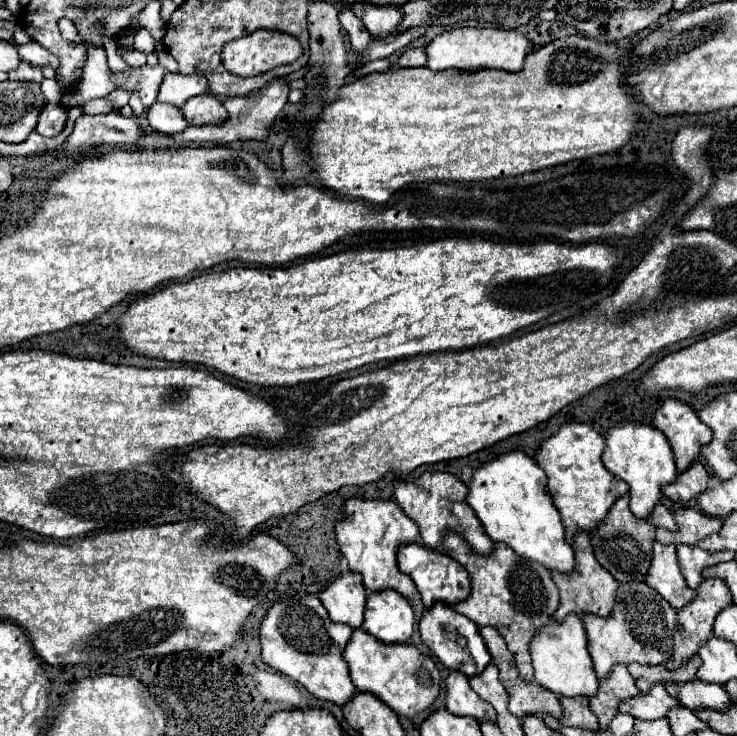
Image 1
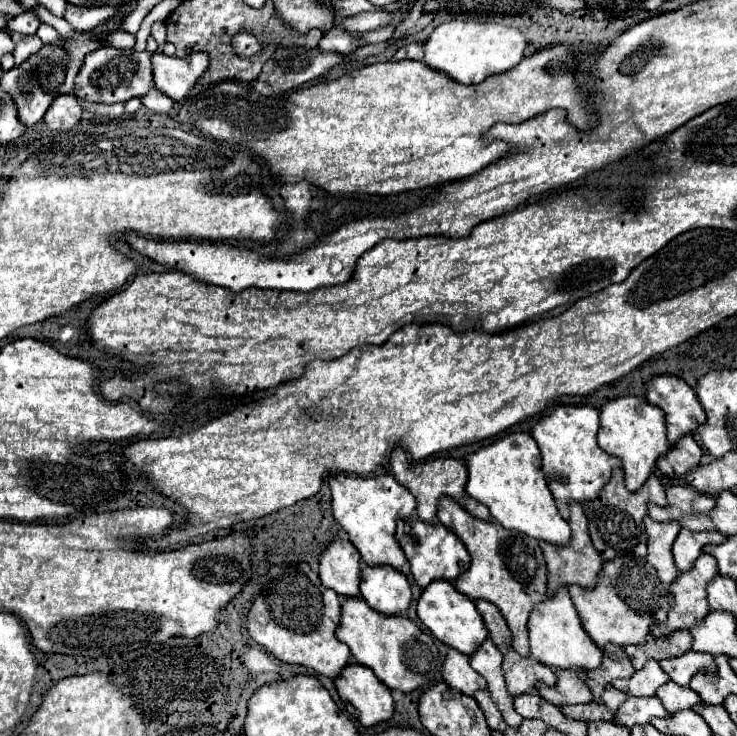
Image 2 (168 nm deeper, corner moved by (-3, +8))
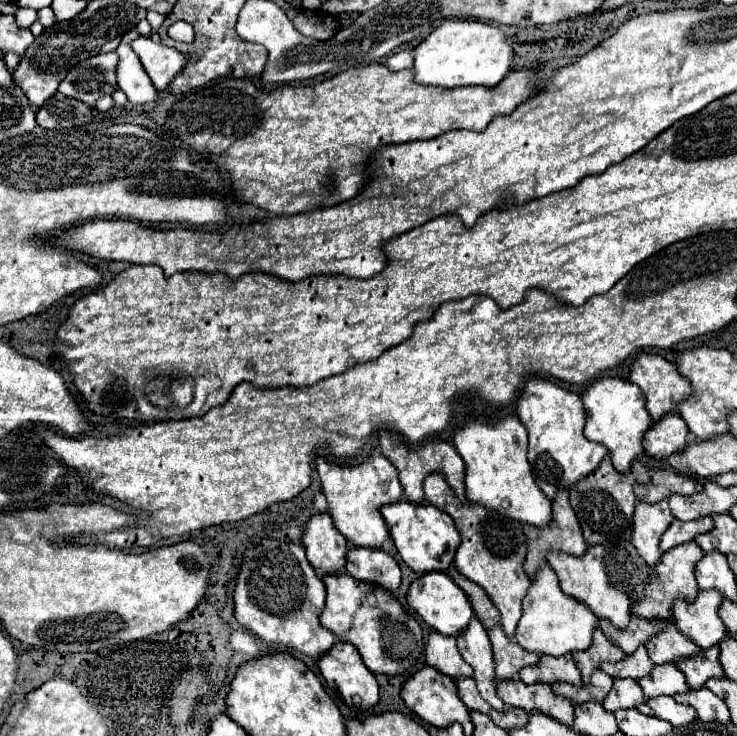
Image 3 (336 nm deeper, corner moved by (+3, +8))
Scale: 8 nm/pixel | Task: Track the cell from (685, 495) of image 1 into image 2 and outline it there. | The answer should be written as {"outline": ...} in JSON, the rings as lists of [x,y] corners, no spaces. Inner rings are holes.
{"outline":[[[686,434],[678,440],[678,444],[670,446],[670,450],[656,460],[656,466],[666,476],[684,476],[700,464],[700,458],[700,446],[692,438],[692,434]]]}

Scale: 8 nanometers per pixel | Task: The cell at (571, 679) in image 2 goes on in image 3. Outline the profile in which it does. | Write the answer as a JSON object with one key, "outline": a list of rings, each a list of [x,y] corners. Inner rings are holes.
{"outline":[[[542,656],[538,666],[528,666],[524,668],[518,678],[524,684],[536,684],[536,682],[544,682],[544,684],[554,684],[554,682],[566,682],[572,684],[576,688],[582,686],[580,682],[580,672],[572,660],[572,656]]]}

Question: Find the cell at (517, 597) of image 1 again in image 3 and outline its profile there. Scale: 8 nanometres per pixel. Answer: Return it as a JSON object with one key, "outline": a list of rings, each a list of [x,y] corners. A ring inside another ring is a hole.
{"outline":[[[430,474],[424,480],[424,494],[426,502],[448,512],[460,532],[460,546],[454,558],[454,566],[458,574],[472,580],[490,596],[494,606],[500,610],[502,628],[510,640],[514,640],[514,632],[518,620],[522,616],[522,598],[528,592],[530,578],[524,572],[524,558],[526,558],[526,536],[522,534],[522,524],[500,516],[498,512],[486,510],[480,504],[464,506],[456,500],[454,492],[446,484],[442,474]]]}

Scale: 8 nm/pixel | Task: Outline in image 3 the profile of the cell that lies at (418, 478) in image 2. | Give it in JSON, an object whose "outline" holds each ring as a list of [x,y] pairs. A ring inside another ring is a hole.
{"outline":[[[382,430],[380,432],[380,448],[382,448],[382,454],[396,466],[400,484],[402,484],[402,488],[406,492],[406,498],[410,502],[422,504],[424,502],[424,492],[422,492],[424,478],[434,474],[434,472],[440,472],[446,478],[448,486],[454,490],[456,498],[460,502],[468,504],[468,500],[464,496],[464,462],[462,462],[460,454],[456,452],[456,448],[450,442],[428,442],[424,446],[406,446],[406,444],[402,444],[402,440],[396,438],[396,434],[392,434],[388,430]]]}

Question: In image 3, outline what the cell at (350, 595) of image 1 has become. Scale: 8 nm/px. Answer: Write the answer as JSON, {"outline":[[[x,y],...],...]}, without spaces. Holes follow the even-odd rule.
{"outline":[[[316,514],[304,526],[302,544],[318,574],[340,574],[346,564],[348,540],[334,528],[330,514]]]}

